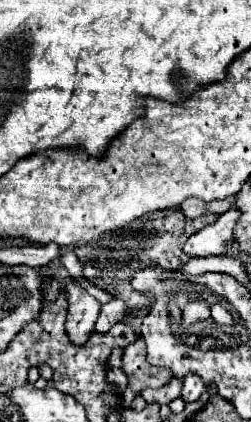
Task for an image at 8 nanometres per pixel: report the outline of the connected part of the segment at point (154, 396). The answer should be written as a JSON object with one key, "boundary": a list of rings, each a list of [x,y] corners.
{"boundary":[[[172,378],[168,384],[164,384],[162,388],[158,388],[158,390],[150,390],[150,388],[146,388],[144,392],[142,392],[142,398],[150,404],[150,402],[154,402],[154,404],[168,404],[170,400],[174,400],[174,398],[178,398],[180,396],[180,392],[182,392],[182,380],[178,380],[178,378]]]}

